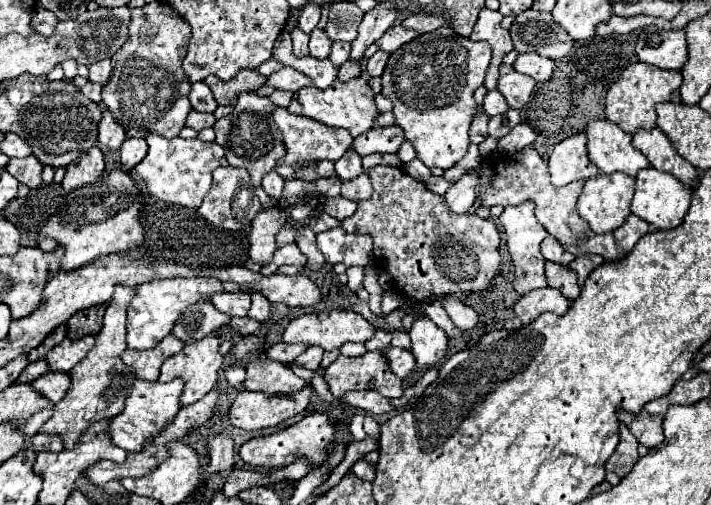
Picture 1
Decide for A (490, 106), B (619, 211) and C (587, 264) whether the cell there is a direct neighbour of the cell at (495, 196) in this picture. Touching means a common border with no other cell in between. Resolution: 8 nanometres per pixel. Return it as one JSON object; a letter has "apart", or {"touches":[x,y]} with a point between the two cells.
{"A":"apart","B":{"touches":[584,218]},"C":{"touches":[593,253]}}

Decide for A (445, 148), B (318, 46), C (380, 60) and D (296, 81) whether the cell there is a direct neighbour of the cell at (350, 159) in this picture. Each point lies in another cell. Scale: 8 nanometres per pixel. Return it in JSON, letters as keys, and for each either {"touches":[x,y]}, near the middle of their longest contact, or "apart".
{"A":"apart","B":"apart","C":"apart","D":"apart"}

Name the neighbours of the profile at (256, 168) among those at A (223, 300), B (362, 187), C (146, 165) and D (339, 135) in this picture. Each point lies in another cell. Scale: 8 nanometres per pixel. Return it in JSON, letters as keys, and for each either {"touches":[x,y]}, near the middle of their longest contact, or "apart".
{"A":"apart","B":"apart","C":{"touches":[221,146]},"D":{"touches":[281,136]}}

